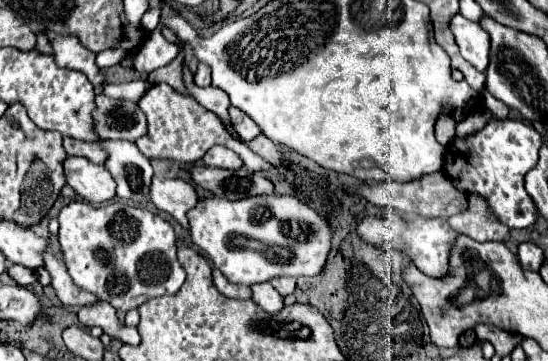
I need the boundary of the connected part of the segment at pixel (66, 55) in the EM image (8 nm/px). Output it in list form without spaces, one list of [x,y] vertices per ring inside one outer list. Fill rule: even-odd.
[[[44,31],[44,33],[48,35],[48,41],[54,47],[58,67],[82,71],[92,85],[102,85],[106,81],[104,75],[98,71],[98,67],[94,63],[96,55],[90,49],[86,49],[76,37],[58,35],[58,33],[52,33],[52,31]]]

